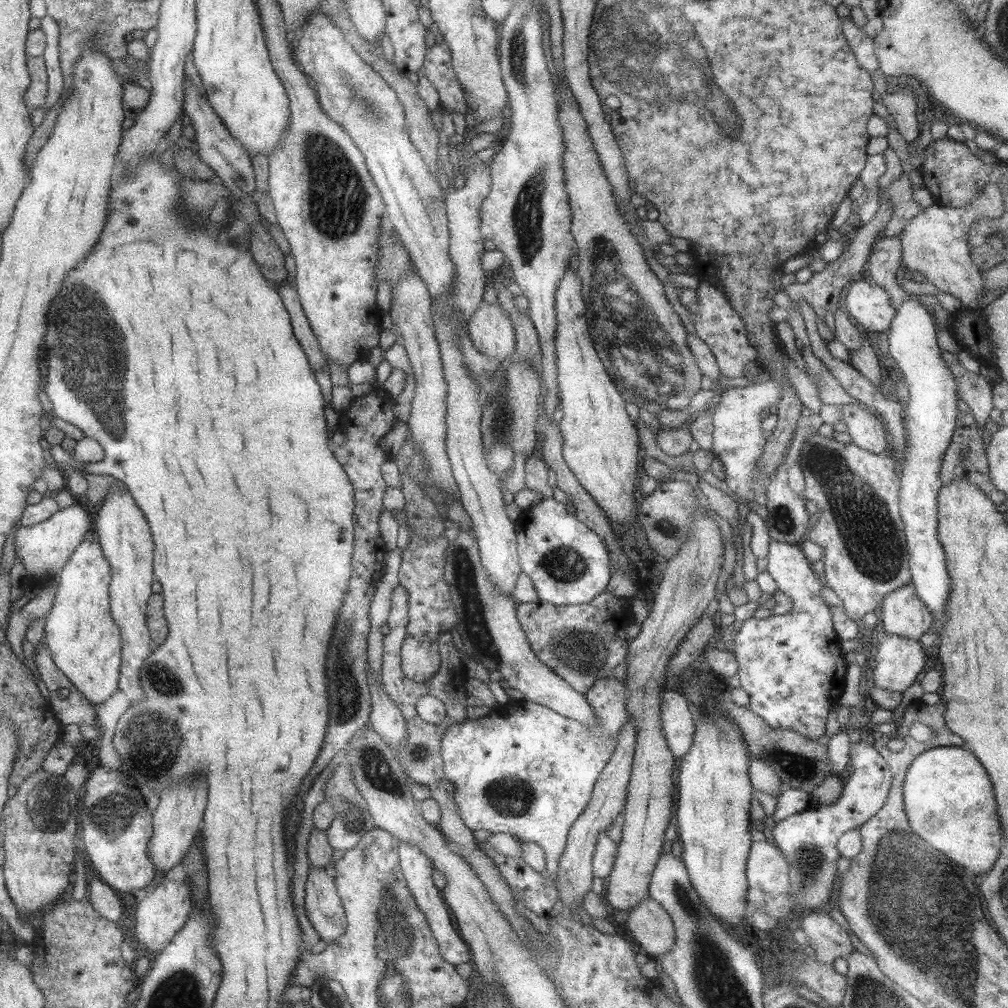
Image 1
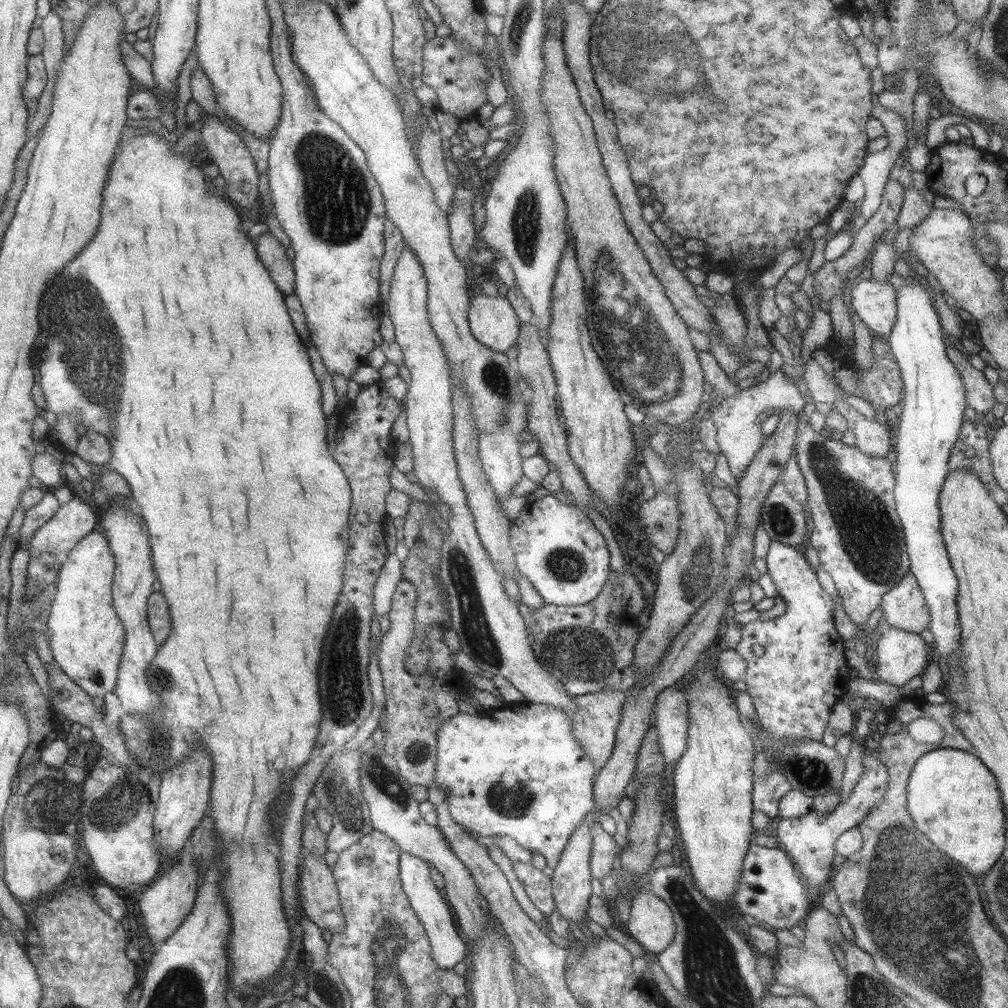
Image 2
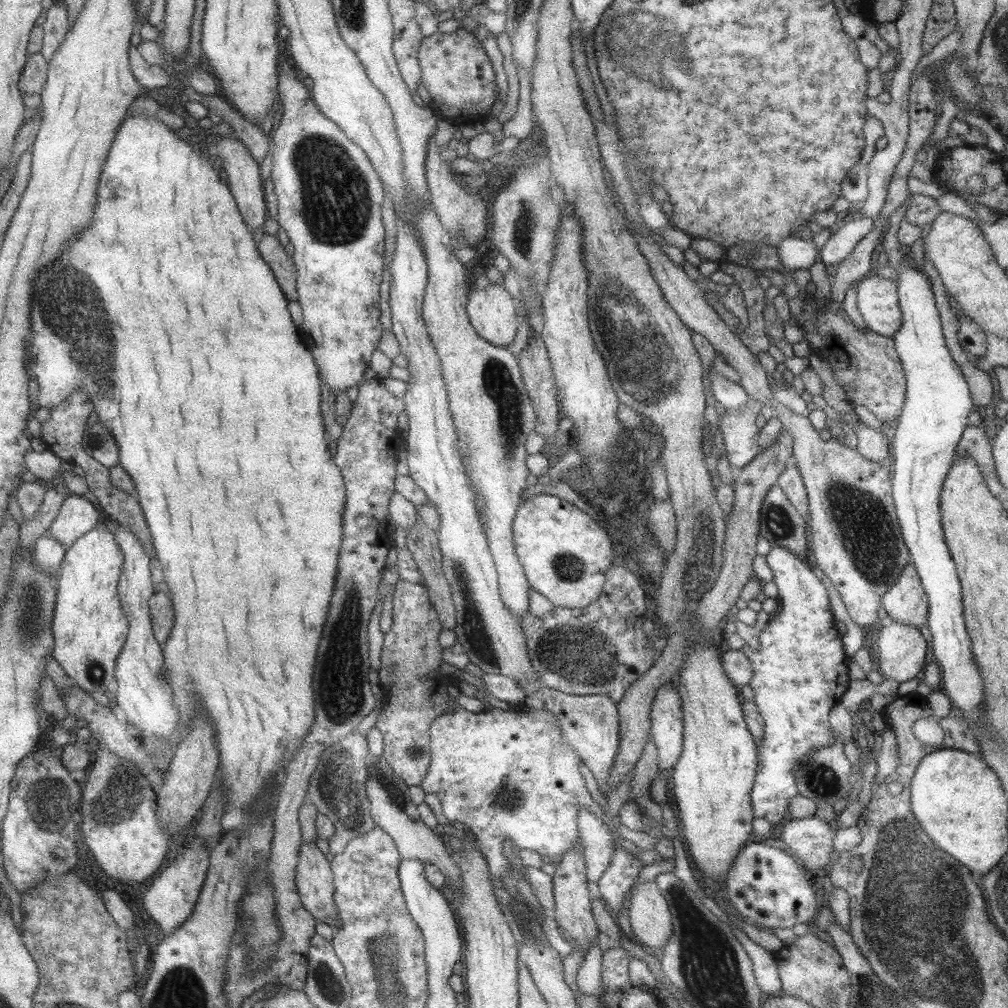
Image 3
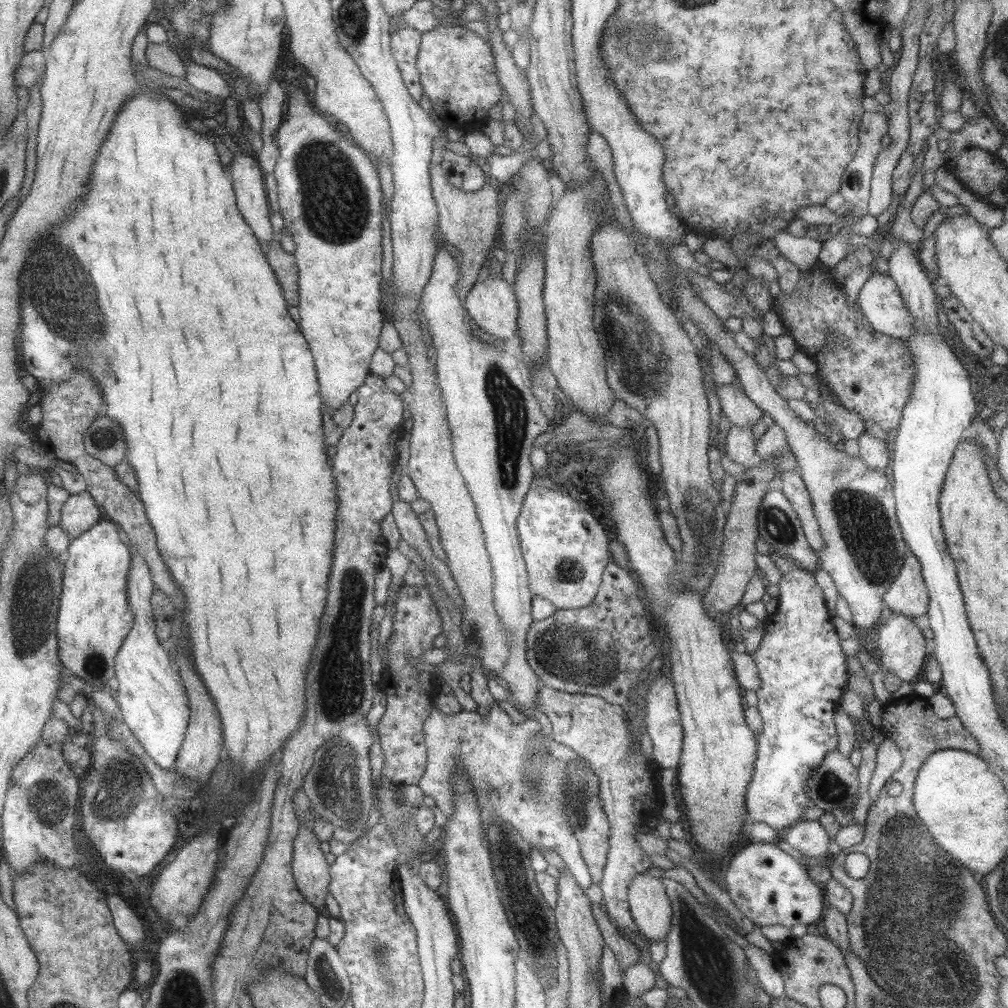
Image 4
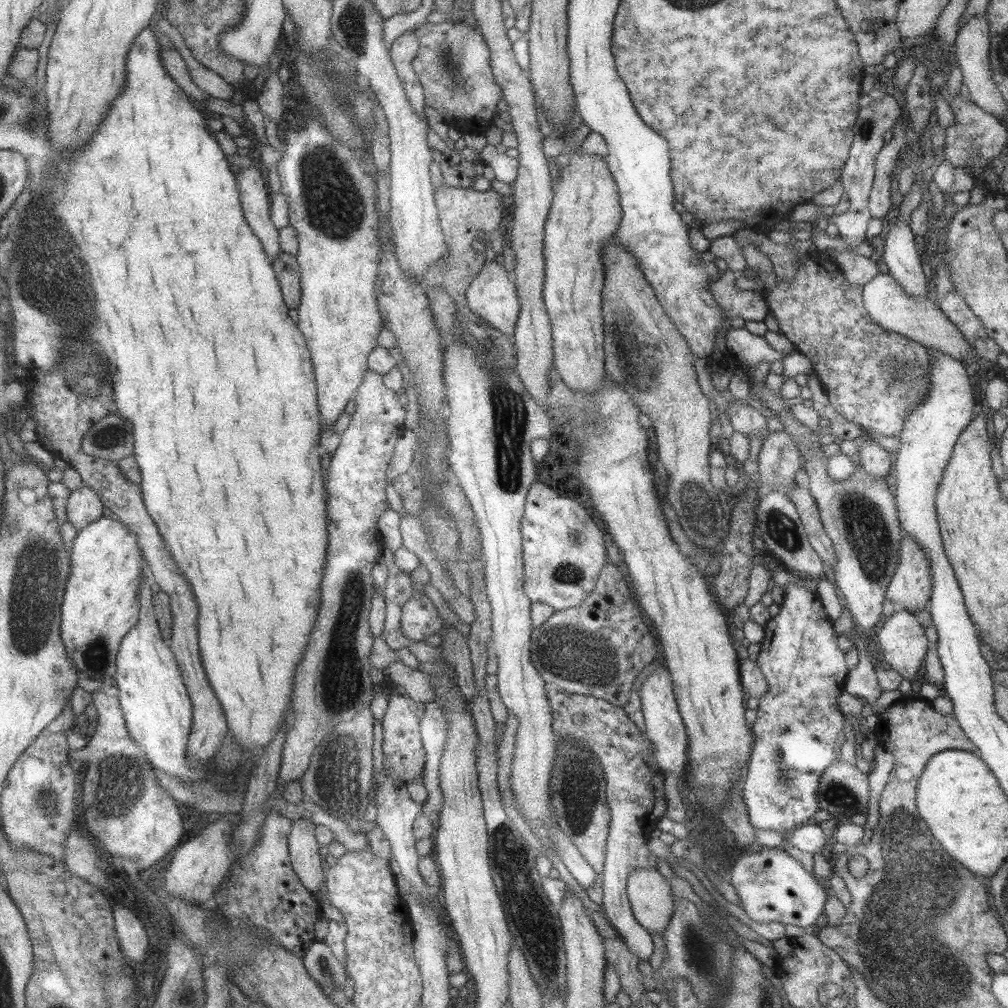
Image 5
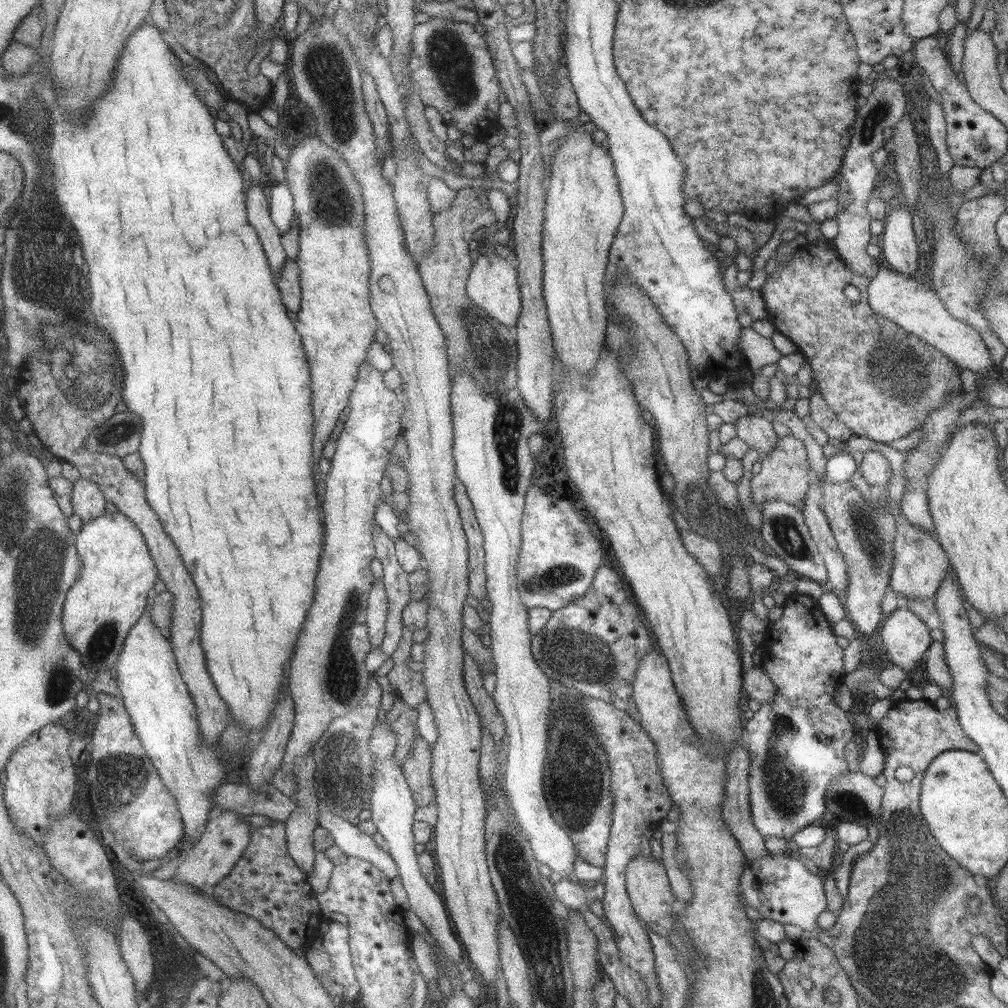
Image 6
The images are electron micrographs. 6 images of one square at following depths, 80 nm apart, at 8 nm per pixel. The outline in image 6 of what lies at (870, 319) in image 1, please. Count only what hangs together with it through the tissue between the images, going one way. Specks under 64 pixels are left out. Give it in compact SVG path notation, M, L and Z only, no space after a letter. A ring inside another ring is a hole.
M881 265L877 273L870 278L865 292L868 305L877 316L894 322L905 332L936 348L960 369L966 368L982 374L985 370L993 369L989 351L978 334L968 324L955 320L945 310L929 284L923 285L914 278L899 275Z

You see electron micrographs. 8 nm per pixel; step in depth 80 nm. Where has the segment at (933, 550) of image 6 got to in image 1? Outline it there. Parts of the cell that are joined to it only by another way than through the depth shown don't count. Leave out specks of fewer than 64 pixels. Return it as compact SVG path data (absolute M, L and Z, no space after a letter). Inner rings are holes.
M912 584L887 593L877 613L882 626L879 635L894 634L918 641L933 628L932 614L917 598Z

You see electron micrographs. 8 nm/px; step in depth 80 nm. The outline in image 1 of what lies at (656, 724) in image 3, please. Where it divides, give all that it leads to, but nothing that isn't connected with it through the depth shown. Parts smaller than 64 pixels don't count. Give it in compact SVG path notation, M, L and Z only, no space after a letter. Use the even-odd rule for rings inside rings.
M670 687L662 689L660 719L667 750L675 759L683 757L693 742L694 723L682 693Z

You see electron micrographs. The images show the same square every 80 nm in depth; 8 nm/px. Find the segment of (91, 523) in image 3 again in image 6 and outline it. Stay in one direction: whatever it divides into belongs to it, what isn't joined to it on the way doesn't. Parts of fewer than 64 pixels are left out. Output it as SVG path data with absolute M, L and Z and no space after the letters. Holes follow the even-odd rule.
M79 478L73 484L71 509L72 514L79 516L79 520L84 523L95 516L101 516L109 506L95 483Z

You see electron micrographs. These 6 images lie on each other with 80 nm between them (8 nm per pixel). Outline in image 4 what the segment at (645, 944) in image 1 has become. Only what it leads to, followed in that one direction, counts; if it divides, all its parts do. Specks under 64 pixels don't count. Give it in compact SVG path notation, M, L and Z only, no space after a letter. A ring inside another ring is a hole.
M638 874L628 886L628 907L638 934L646 942L664 940L672 910L659 877Z

